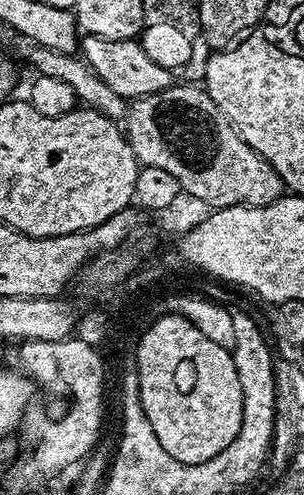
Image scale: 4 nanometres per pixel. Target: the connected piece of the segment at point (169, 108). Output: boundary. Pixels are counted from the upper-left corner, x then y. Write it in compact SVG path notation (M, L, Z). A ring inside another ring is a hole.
M175 83L156 95L131 100L124 132L139 166L161 167L163 171L176 175L183 194L191 193L196 200L203 201L209 207L227 209L233 205L250 205L253 209L261 209L283 196L282 176L238 134L233 123L207 95L205 88Z

